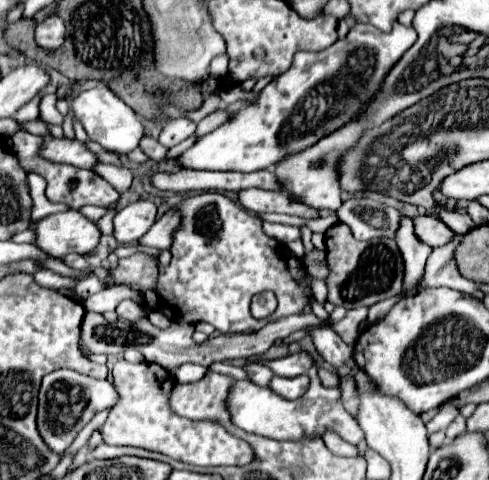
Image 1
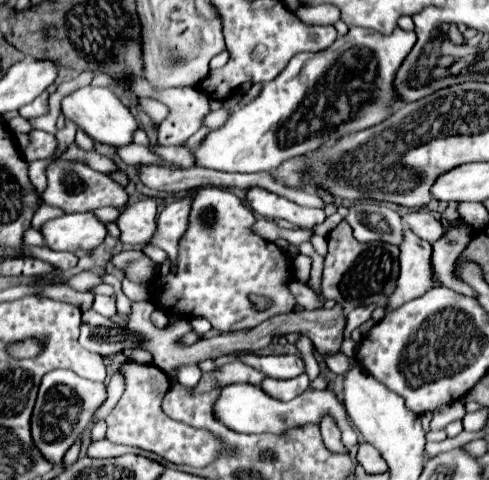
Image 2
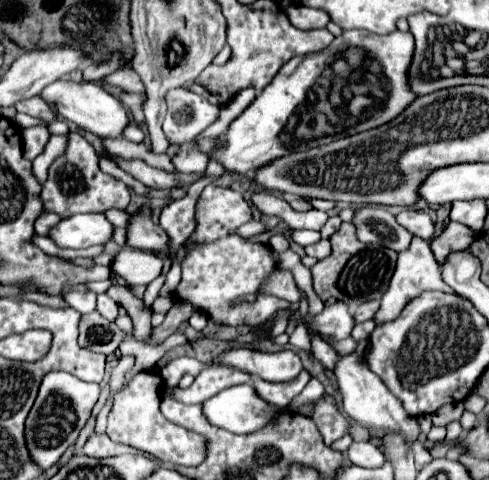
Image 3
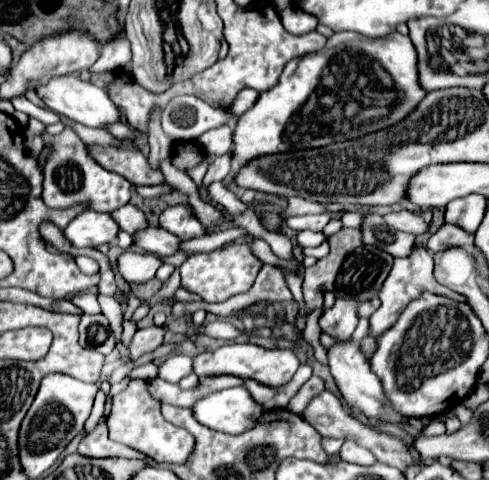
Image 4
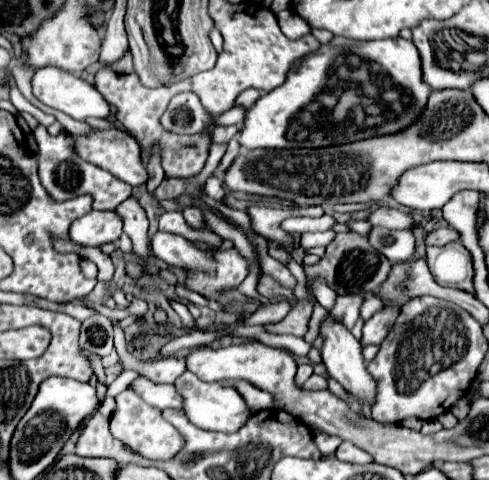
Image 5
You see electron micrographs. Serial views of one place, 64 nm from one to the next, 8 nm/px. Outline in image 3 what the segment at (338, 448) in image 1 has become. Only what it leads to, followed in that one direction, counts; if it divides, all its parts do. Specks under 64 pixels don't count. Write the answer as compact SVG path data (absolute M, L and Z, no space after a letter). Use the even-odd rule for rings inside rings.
M324 394L315 402L310 418L316 422L326 446L342 438L344 434L350 434L350 422L340 414L334 398L330 395Z

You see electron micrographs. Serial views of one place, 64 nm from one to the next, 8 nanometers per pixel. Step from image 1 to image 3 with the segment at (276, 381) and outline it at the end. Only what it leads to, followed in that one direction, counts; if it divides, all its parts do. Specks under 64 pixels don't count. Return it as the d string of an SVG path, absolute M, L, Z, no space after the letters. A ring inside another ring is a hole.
M302 370L294 380L290 382L282 382L282 384L272 384L272 382L264 382L260 378L252 380L252 386L256 390L256 394L260 394L262 400L266 400L268 404L276 406L276 408L286 408L290 404L290 400L294 396L298 396L302 392L302 388L308 384L310 380L310 372Z

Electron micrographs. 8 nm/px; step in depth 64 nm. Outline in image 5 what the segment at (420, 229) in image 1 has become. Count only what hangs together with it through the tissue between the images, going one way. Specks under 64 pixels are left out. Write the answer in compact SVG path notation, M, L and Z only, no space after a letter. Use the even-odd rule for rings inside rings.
M378 208L368 216L370 224L380 224L384 228L412 228L414 218L396 208Z

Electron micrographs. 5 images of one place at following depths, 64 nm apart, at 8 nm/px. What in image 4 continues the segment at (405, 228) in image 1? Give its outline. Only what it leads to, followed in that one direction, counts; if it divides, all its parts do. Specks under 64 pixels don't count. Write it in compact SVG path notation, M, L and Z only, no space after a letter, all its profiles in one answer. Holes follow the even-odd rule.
M414 246L414 250L412 250L410 256L406 256L406 258L396 258L396 260L394 260L394 268L390 270L386 282L384 282L382 288L380 288L382 306L370 316L370 332L368 332L368 336L374 338L374 340L376 340L378 336L382 336L384 330L388 330L388 328L398 320L398 316L400 316L400 312L406 308L406 304L412 302L412 300L416 300L416 296L420 296L422 292L432 292L432 294L448 296L448 298L452 298L452 300L456 300L456 302L468 304L468 300L464 300L464 296L460 296L460 294L452 292L450 288L446 288L446 286L442 286L442 284L436 282L436 278L434 278L434 274L432 274L432 254L430 254L426 248Z

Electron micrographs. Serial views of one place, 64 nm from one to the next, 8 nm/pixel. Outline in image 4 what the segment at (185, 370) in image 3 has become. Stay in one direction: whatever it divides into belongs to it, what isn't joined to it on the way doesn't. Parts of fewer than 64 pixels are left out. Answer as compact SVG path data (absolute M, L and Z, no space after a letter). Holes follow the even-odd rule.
M174 354L158 366L158 378L166 382L178 382L182 376L190 372L192 372L192 358L182 356L182 354Z

